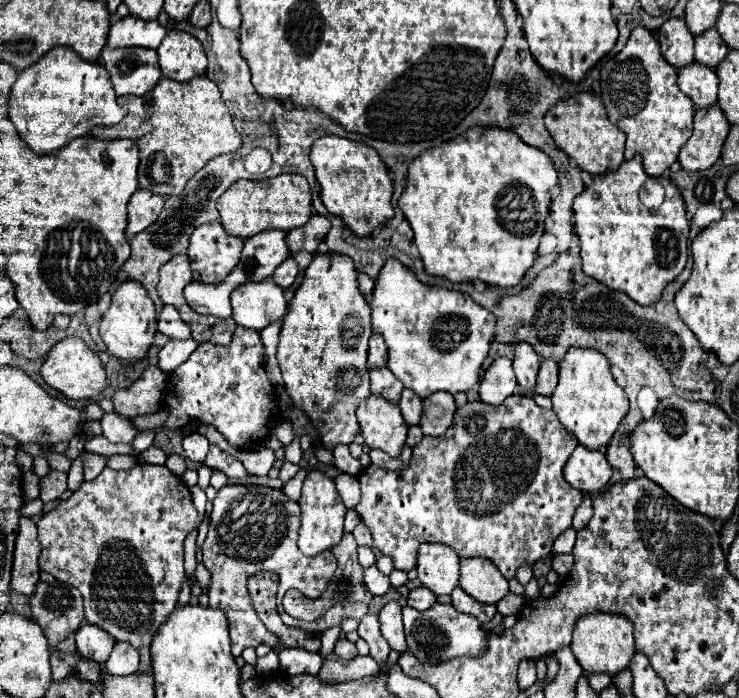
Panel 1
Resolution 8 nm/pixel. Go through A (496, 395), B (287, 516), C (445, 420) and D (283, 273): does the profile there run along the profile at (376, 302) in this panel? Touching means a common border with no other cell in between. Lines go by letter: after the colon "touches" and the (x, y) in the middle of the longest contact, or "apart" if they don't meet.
A: touches (480, 380)
B: apart
C: touches (438, 391)
D: apart

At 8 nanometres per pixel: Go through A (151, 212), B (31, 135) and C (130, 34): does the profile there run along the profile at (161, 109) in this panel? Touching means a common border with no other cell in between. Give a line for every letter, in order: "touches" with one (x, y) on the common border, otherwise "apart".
A: touches (151, 191)
B: touches (117, 123)
C: apart

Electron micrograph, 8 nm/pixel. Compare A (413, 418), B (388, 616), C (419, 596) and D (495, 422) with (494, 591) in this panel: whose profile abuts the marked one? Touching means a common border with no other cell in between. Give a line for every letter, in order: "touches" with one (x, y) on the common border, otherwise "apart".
A: apart
B: apart
C: apart
D: touches (491, 562)

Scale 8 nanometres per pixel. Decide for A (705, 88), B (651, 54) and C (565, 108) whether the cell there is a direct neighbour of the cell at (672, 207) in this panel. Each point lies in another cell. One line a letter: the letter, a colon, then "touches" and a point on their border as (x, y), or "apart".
A: apart
B: touches (642, 162)
C: touches (609, 169)

